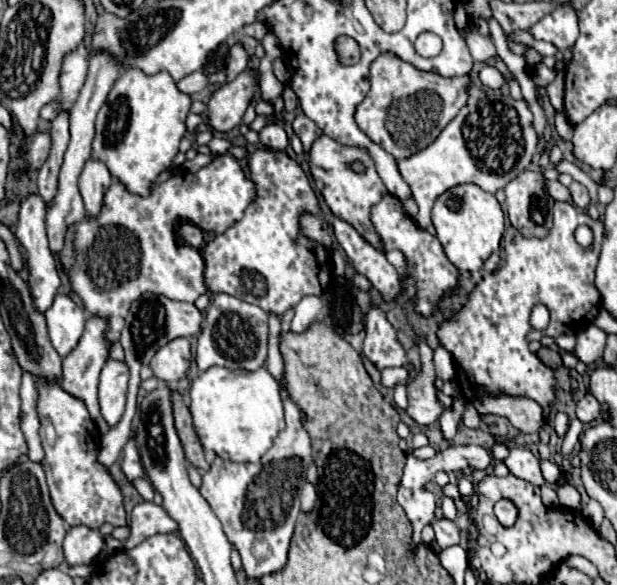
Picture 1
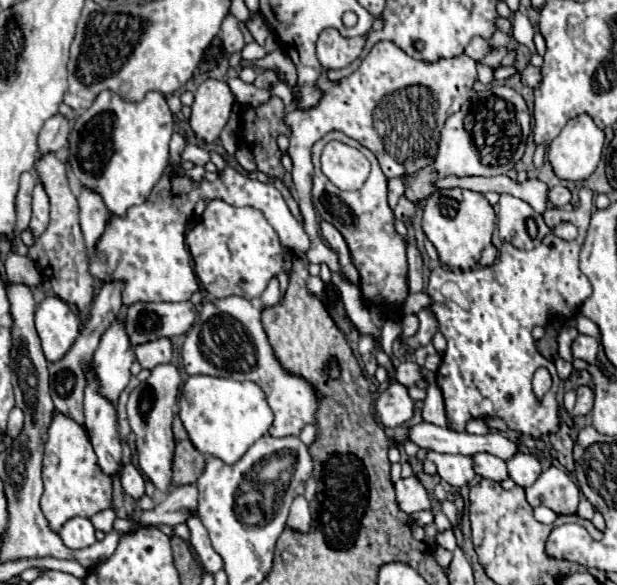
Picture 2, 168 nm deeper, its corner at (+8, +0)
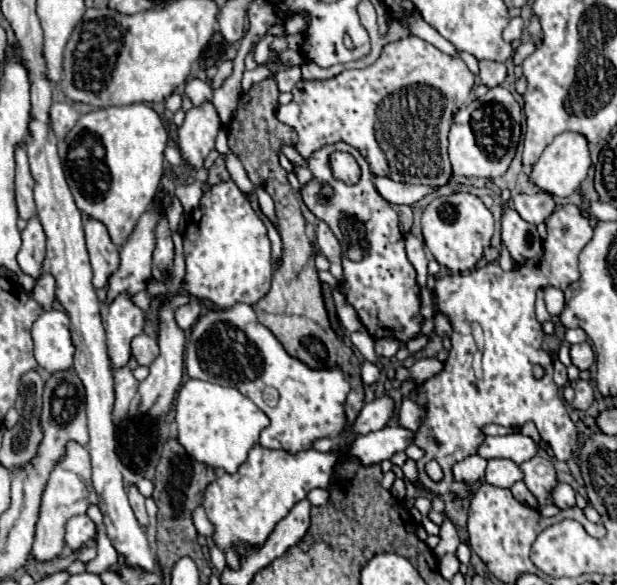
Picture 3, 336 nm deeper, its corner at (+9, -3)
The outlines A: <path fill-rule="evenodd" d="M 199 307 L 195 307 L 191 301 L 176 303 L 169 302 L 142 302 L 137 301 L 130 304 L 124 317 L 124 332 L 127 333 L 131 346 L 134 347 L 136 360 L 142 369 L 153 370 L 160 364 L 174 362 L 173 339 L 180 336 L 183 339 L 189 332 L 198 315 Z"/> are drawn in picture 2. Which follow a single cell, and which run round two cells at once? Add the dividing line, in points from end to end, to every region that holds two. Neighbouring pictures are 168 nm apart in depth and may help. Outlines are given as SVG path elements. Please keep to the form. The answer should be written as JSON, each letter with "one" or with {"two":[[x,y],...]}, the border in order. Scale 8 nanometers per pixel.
{"A":{"two":[[172,339],[163,336],[134,347]]}}

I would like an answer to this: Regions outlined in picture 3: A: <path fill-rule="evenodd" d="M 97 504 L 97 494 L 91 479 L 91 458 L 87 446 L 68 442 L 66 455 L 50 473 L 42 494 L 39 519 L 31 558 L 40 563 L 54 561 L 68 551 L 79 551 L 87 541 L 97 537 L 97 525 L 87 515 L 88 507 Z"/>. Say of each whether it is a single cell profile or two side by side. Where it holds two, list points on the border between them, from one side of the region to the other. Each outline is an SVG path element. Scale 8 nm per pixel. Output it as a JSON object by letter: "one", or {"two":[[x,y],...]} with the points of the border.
{"A":{"two":[[86,514],[74,515],[67,521],[64,534],[64,542],[67,548]]}}

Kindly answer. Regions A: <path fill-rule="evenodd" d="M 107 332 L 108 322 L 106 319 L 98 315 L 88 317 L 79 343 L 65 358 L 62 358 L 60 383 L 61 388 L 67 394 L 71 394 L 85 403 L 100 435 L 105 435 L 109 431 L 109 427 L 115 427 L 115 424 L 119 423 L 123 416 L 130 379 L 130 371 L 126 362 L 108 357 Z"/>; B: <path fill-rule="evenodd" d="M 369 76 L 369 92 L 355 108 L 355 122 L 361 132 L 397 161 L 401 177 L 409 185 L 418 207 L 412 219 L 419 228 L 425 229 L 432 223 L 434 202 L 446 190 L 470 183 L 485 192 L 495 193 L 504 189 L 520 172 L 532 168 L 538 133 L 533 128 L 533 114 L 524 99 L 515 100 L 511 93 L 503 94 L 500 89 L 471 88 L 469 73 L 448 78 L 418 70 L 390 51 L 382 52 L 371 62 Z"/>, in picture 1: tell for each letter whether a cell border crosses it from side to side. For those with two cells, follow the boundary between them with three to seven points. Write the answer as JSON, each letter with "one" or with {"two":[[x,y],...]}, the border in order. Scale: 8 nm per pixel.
{"A":{"two":[[108,357],[100,369],[97,383],[97,401],[102,417],[110,426]]},"B":{"two":[[471,88],[468,91],[469,95],[466,103],[430,143],[412,155],[397,161]]}}

